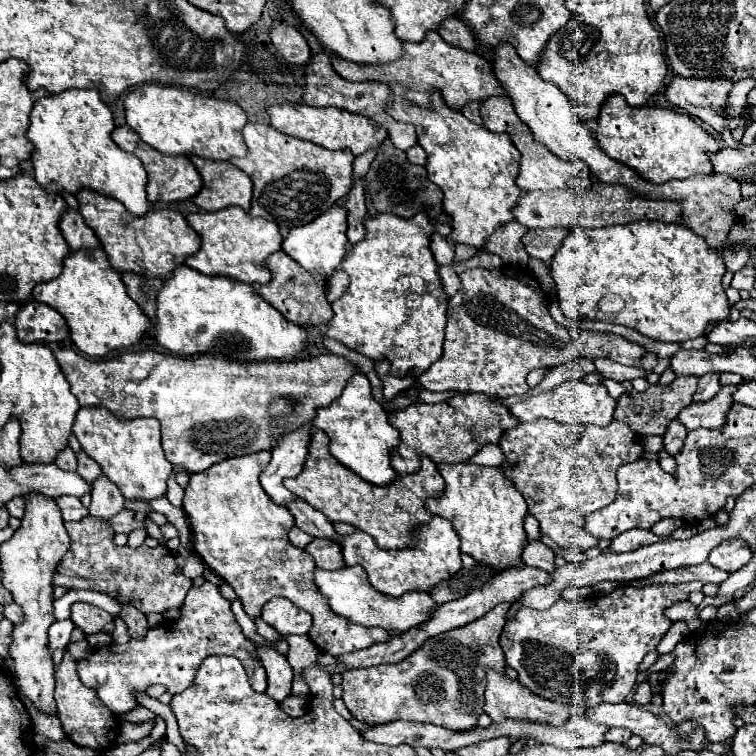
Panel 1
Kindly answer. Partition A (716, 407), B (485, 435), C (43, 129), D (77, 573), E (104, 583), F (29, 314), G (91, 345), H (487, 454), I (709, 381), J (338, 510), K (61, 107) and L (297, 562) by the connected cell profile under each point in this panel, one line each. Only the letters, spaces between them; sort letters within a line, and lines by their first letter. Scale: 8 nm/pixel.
A
B
C K
D E
F
G
H
I
J
L

